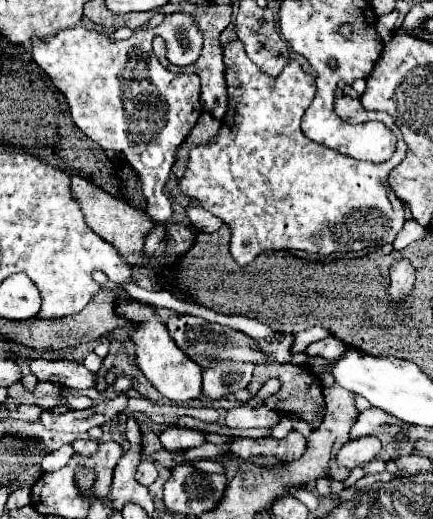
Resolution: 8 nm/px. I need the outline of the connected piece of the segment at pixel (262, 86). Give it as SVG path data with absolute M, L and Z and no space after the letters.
M231 41L223 47L225 81L229 95L229 111L223 117L219 137L207 145L199 145L191 151L187 171L179 179L179 187L191 199L197 199L207 211L221 217L233 231L231 253L239 265L251 263L259 253L271 249L301 249L309 253L329 255L335 251L359 251L367 247L381 247L393 243L397 233L405 225L405 203L391 191L389 173L405 158L407 145L395 119L383 111L363 109L357 97L335 97L337 114L348 123L365 123L367 119L381 121L397 133L396 151L387 163L361 163L309 141L301 131L301 117L311 104L315 93L315 78L301 69L297 61L291 61L283 73L275 79L267 77L247 57L243 43Z

